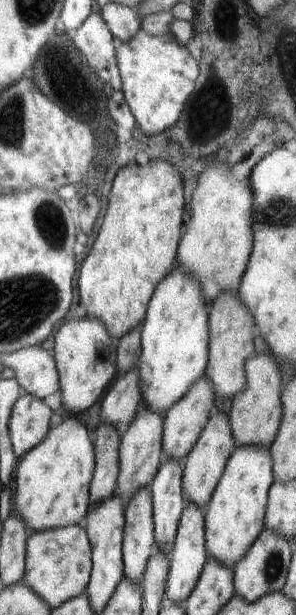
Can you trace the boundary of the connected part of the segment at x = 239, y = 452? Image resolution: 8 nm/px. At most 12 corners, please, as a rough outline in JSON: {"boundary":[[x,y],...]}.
{"boundary":[[235,448],[205,511],[208,557],[233,569],[263,533],[269,448]]}

